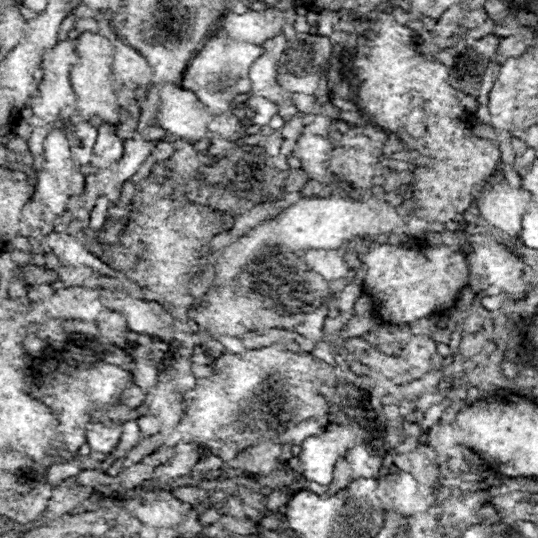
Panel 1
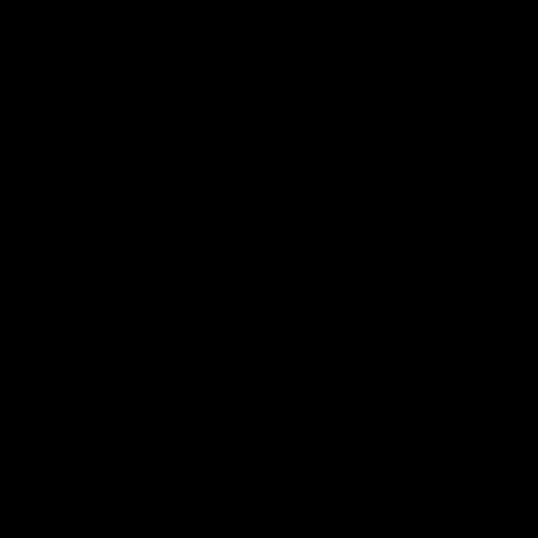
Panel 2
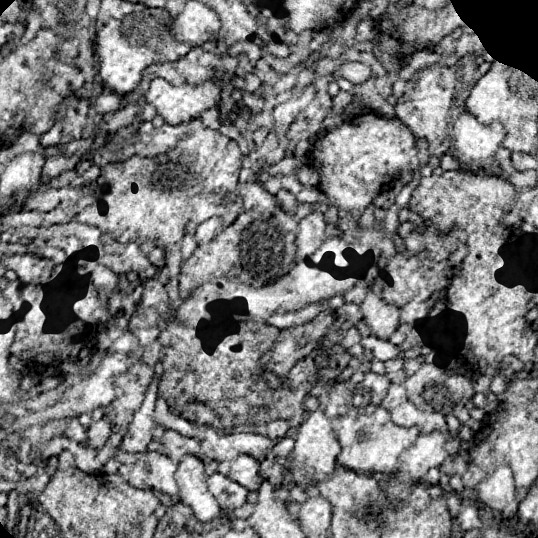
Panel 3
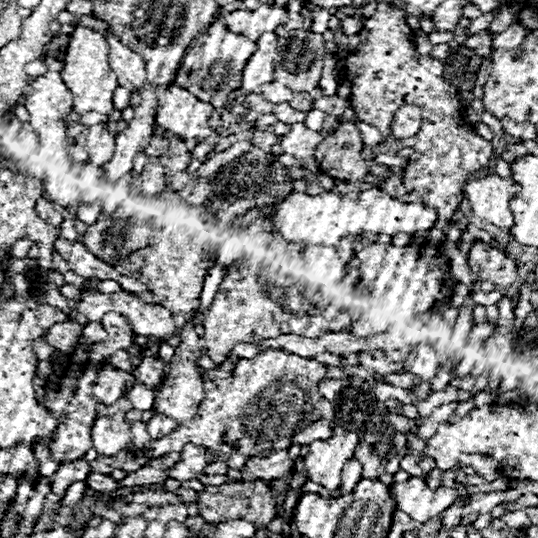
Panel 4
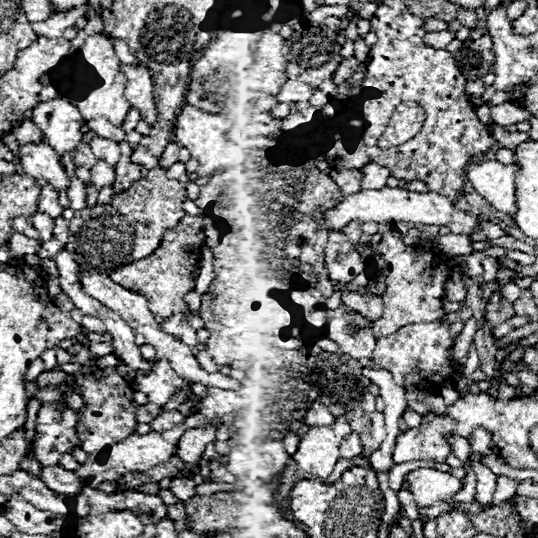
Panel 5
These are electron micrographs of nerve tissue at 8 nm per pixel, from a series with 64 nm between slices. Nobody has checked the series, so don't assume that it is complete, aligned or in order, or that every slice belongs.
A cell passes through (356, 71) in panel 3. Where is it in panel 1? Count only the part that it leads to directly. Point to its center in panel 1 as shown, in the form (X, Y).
(473, 344)

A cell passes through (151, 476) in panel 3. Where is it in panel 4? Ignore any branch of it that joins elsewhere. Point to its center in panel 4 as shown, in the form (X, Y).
(58, 184)

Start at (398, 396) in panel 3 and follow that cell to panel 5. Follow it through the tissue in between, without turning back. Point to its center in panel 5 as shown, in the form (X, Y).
(294, 92)

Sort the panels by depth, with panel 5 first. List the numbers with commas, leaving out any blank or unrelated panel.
5, 4, 1, 3

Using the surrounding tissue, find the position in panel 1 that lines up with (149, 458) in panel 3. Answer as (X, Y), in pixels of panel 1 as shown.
(51, 221)

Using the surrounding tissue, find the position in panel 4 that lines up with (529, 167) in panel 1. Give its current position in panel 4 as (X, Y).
(522, 163)

